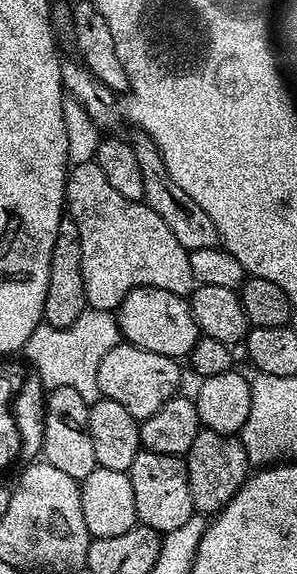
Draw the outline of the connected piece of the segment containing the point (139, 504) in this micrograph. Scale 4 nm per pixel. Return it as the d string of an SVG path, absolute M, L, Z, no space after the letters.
M141 449L134 457L127 473L130 485L134 485L136 518L143 526L167 533L179 529L194 518L188 465L181 456L150 453Z

